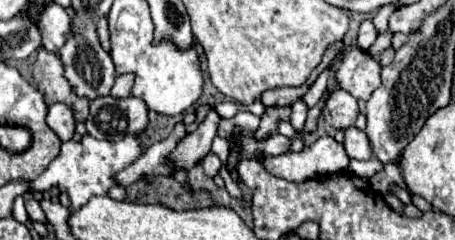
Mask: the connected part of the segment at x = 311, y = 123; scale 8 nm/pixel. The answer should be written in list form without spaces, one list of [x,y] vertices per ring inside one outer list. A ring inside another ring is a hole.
[[[324,91],[324,95],[320,97],[320,101],[318,101],[312,109],[308,109],[308,117],[306,117],[306,123],[304,123],[304,131],[306,131],[306,133],[316,131],[318,119],[320,119],[320,115],[322,115],[322,111],[324,111],[324,105],[326,105],[328,97],[330,97],[330,91]]]

